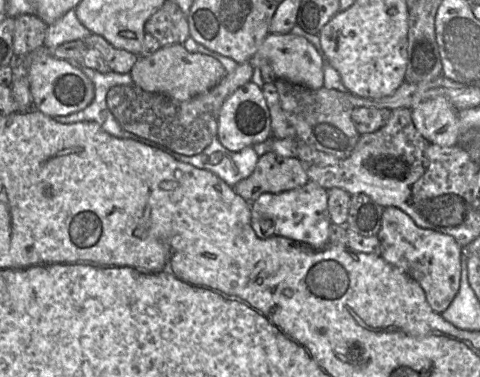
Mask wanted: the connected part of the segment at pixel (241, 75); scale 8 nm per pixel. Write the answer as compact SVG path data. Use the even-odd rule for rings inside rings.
M254 62L238 64L235 70L226 73L216 86L186 101L146 92L133 83L113 86L106 95L107 107L125 131L159 143L178 154L193 156L201 153L217 137L222 104L234 91L251 81L254 66Z

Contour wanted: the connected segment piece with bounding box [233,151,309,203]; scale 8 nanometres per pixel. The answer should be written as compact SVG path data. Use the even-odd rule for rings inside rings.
M266 152L259 157L253 172L233 189L249 203L264 193L281 193L300 188L309 177L297 157Z

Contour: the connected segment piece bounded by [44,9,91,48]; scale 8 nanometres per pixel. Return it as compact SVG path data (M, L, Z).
M73 9L48 26L44 46L55 48L66 42L84 40L90 34L91 32L78 20Z

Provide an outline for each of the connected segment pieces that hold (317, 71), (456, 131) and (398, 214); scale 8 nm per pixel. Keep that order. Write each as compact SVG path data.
M268 34L253 60L266 60L278 79L310 89L324 87L322 58L312 43L301 36Z
M438 96L412 109L416 129L429 142L442 147L457 145L461 130L456 109L446 98Z
M393 206L384 208L377 237L384 260L415 279L424 290L432 310L443 313L460 287L463 248L458 242L450 235L418 227L405 212Z

